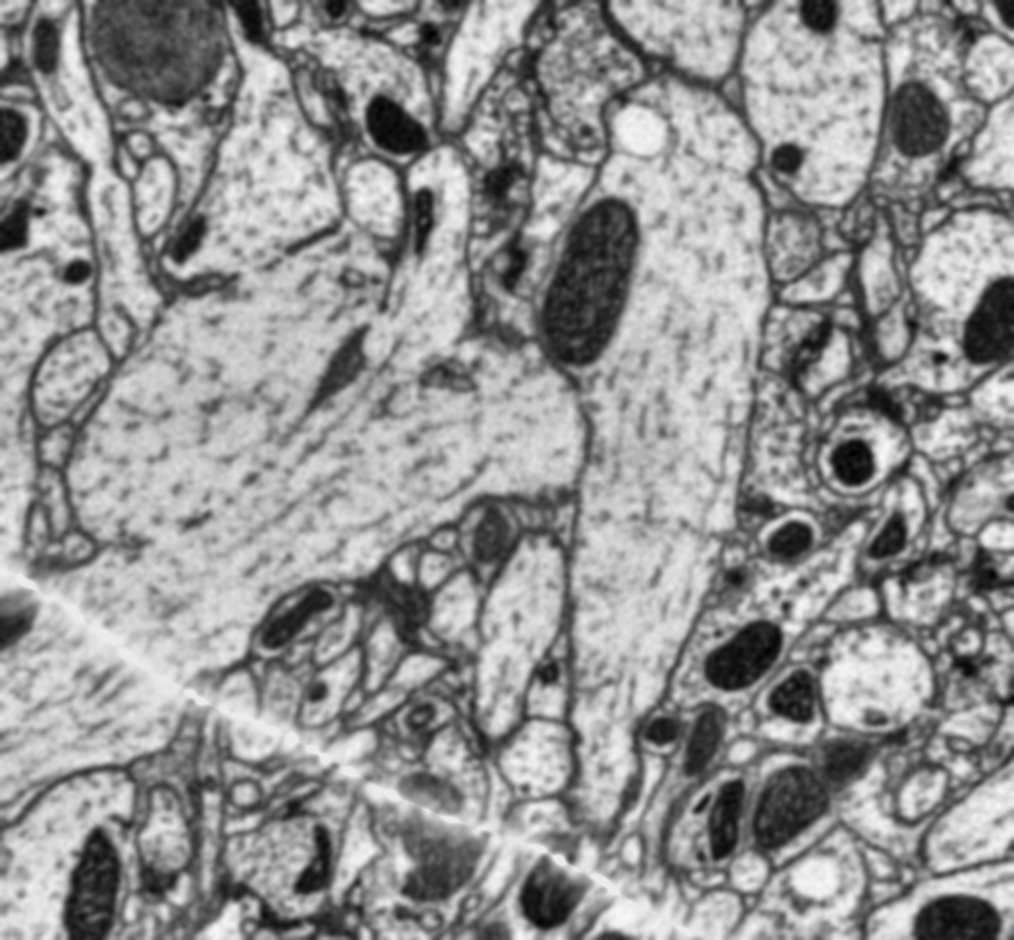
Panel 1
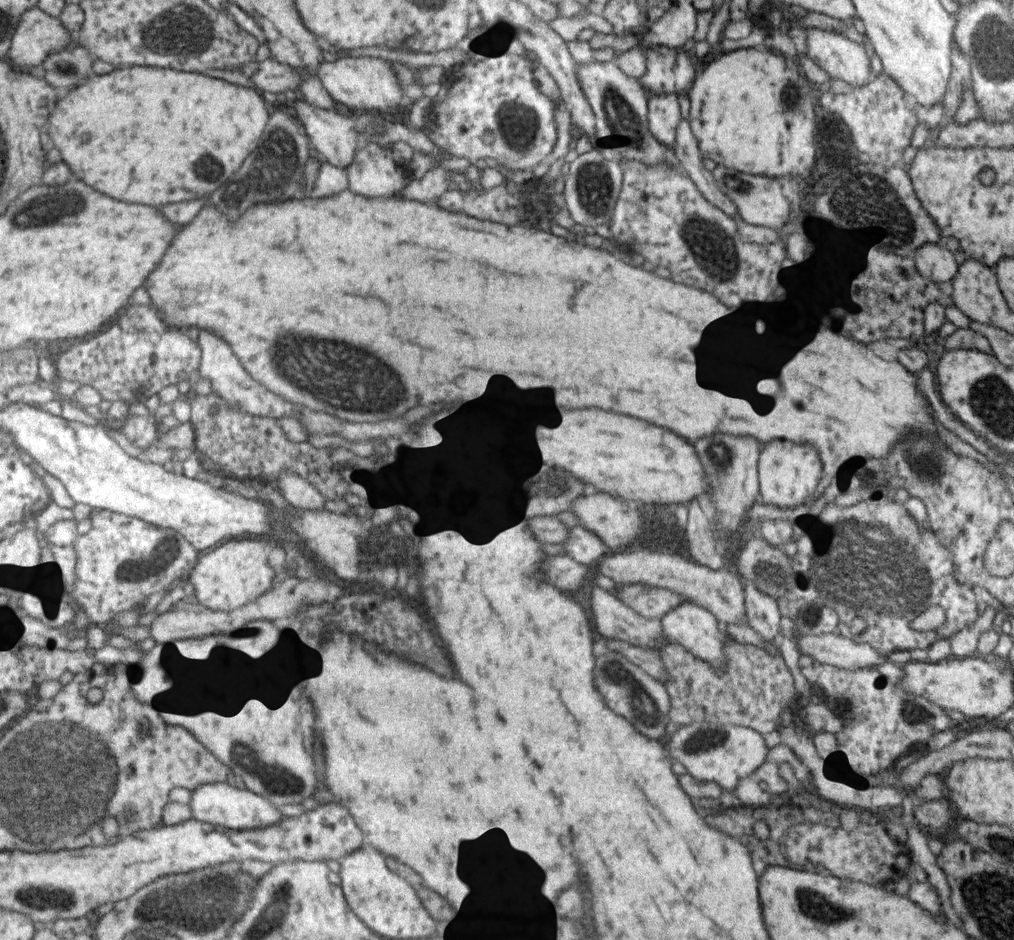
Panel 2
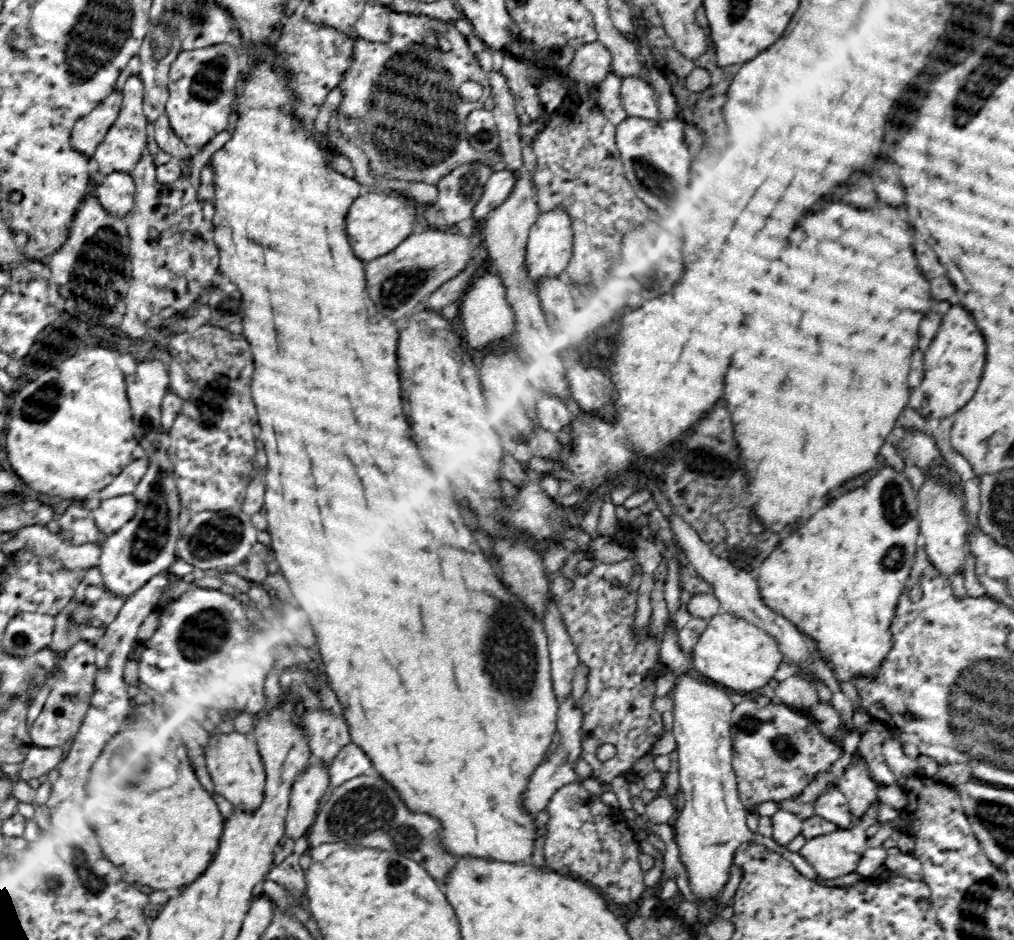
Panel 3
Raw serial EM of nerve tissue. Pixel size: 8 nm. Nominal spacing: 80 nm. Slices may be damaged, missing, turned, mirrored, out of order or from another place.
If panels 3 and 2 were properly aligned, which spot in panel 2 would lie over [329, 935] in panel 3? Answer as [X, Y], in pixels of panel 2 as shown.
[183, 82]

